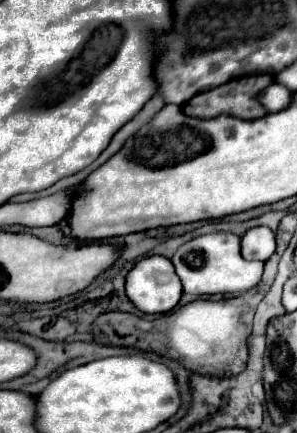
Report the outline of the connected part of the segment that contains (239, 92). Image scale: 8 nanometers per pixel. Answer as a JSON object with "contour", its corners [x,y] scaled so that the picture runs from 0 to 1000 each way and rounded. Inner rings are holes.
{"contour":[[[906,173],[811,178],[717,210],[657,219],[609,252],[623,266],[663,275],[724,275],[737,261],[798,275],[879,275],[899,266],[899,252],[872,238],[872,219],[912,192],[919,178]]]}

